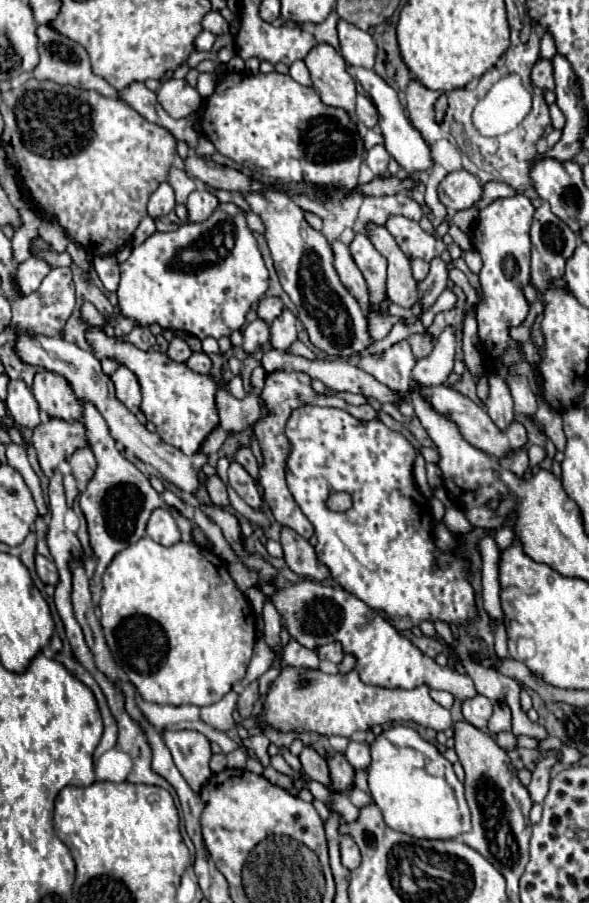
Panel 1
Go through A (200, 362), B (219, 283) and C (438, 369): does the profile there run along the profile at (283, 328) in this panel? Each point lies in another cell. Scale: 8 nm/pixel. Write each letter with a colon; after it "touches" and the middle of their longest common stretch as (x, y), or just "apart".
A: apart
B: apart
C: apart

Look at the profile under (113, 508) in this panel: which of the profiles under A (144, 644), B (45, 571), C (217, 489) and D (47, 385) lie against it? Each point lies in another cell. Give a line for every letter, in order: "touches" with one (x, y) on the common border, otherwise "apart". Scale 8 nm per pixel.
A: touches (117, 553)
B: apart
C: apart
D: touches (81, 410)

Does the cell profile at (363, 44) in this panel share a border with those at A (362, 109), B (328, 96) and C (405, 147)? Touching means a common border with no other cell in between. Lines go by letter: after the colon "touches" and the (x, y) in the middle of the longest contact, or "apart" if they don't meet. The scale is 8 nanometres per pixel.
A: apart
B: touches (342, 57)
C: touches (359, 66)

